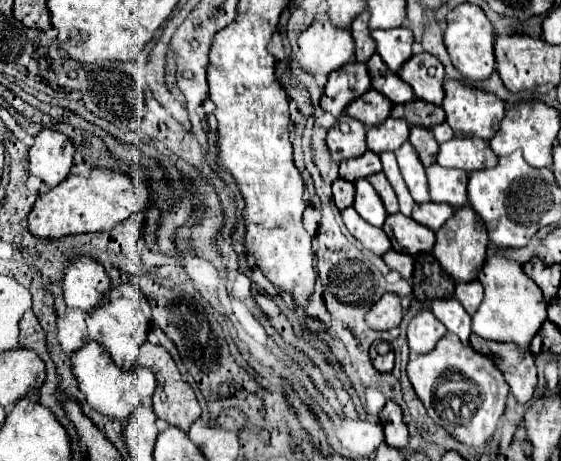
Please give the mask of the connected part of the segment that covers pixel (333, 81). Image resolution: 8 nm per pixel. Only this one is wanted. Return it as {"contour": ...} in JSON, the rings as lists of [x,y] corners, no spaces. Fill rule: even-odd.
{"contour":[[[348,62],[328,76],[328,84],[324,86],[320,106],[322,110],[338,118],[344,112],[344,108],[354,98],[360,98],[368,88],[370,88],[370,76],[366,64]]]}

